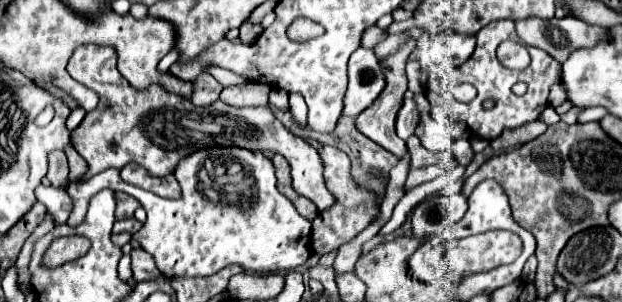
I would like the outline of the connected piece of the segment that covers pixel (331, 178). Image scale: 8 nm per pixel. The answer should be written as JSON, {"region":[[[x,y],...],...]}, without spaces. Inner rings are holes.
{"region":[[[325,145],[319,151],[319,155],[321,155],[321,161],[323,161],[323,167],[325,167],[325,171],[323,171],[325,185],[337,197],[337,203],[329,211],[319,213],[315,217],[313,229],[311,229],[311,249],[315,253],[323,255],[323,253],[329,253],[329,251],[337,251],[343,243],[351,241],[367,225],[371,225],[375,221],[375,217],[379,215],[379,207],[375,205],[375,199],[373,199],[373,195],[369,191],[363,191],[361,187],[357,187],[351,181],[351,175],[349,175],[351,161],[349,161],[349,157],[341,149]]]}

